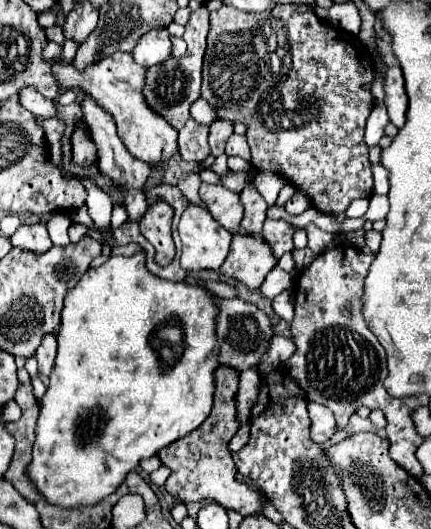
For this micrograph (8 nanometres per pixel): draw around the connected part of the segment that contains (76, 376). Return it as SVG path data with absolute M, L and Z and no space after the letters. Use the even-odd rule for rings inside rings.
M145 250L133 256L111 256L103 266L87 270L79 284L69 290L61 312L57 360L45 400L41 400L33 460L27 470L35 488L51 504L61 508L97 504L117 490L125 474L139 466L139 460L155 456L157 450L183 438L209 416L215 370L221 366L217 342L219 306L213 300L213 292L199 284L173 282L151 274L145 266ZM167 328L175 328L175 346L183 348L173 348L173 366L163 362L159 348L153 344L163 338L161 334Z

